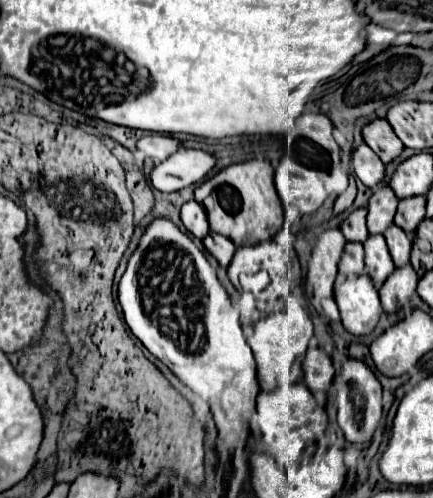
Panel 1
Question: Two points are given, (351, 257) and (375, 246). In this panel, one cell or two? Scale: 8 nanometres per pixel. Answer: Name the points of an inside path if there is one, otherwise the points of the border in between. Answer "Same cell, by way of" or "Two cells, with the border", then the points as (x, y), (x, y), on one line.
Two cells, with the border (363, 243), (365, 252), (365, 273)

